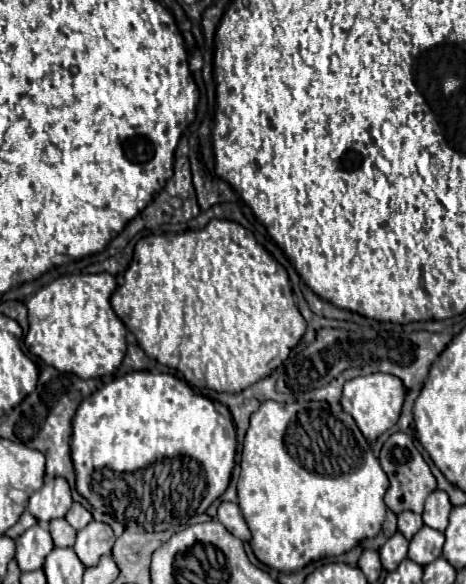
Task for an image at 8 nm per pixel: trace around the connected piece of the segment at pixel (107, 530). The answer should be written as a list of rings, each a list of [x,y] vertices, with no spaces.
[[[91,521],[85,529],[77,531],[77,541],[73,549],[85,567],[93,567],[97,565],[101,555],[111,553],[113,543],[115,543],[113,529],[107,523]]]

